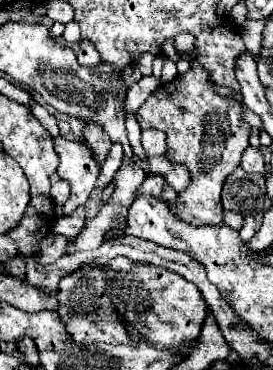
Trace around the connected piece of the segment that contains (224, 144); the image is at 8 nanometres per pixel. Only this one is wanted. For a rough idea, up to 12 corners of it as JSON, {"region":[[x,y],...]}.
{"region":[[200,63],[136,111],[192,183],[170,209],[220,225],[250,125]]}

